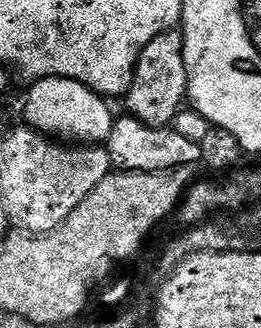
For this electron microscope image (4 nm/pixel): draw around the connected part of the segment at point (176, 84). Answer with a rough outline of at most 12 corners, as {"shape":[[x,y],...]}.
{"shape":[[184,33],[142,50],[127,111],[167,128],[188,100]]}

